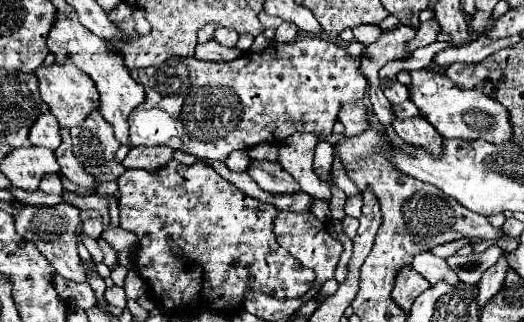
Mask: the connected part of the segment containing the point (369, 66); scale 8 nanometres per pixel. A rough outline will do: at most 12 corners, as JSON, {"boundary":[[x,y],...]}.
{"boundary":[[396,27],[366,47],[362,73],[370,89],[380,89],[378,71],[408,57],[416,31]]}

